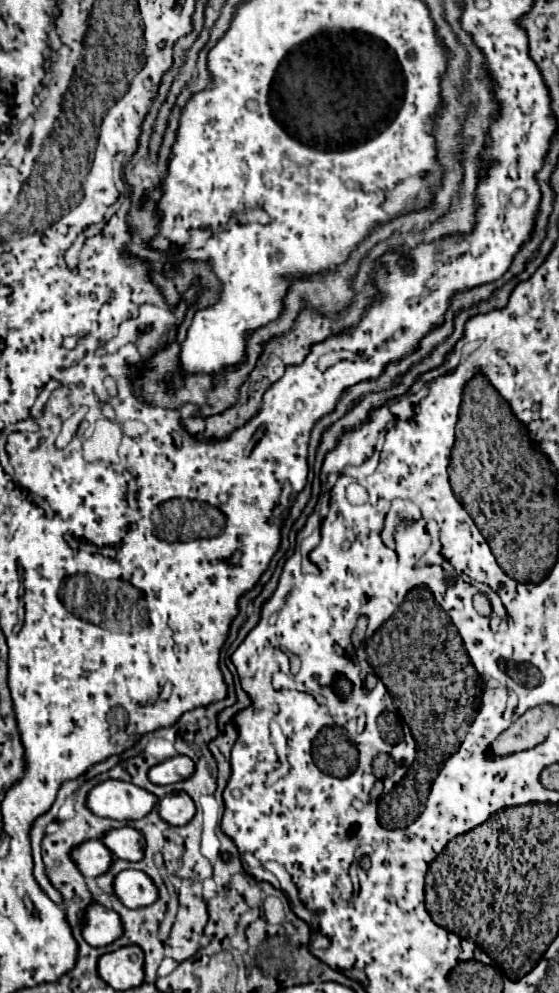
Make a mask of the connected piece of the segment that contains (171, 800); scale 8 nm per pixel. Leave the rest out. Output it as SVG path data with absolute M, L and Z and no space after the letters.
M172 793L172 795L166 795L160 799L158 813L170 825L186 825L188 821L192 821L192 817L196 813L196 805L190 799L190 795Z

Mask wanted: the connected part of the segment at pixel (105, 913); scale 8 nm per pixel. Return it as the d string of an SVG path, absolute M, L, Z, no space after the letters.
M92 903L86 911L82 935L92 947L106 947L122 937L122 919L116 911L106 909L102 903Z

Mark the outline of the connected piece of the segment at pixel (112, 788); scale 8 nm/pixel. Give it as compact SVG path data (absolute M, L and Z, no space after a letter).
M106 781L88 795L88 809L100 817L118 821L136 821L146 817L158 805L158 797L142 787L124 781Z

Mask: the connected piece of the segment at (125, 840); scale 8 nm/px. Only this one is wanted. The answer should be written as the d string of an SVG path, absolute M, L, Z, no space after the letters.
M120 827L106 833L102 843L118 857L126 861L140 861L144 857L142 853L142 833L138 833L134 827Z

